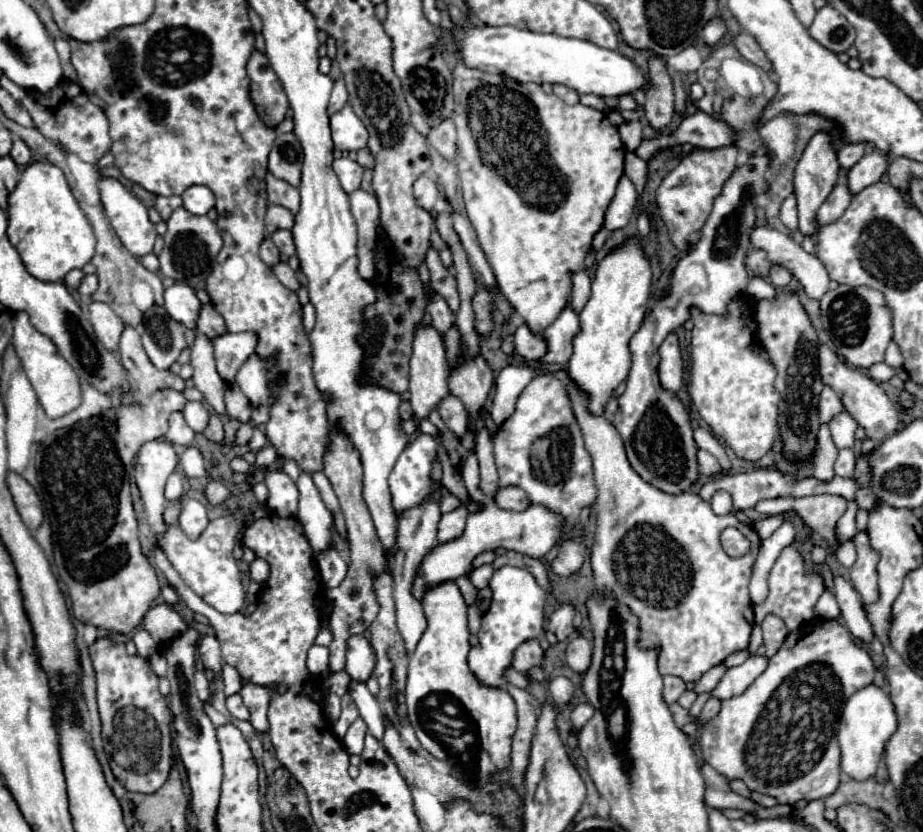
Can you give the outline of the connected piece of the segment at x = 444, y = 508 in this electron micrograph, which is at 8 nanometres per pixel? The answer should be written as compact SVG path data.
M445 492L443 500L441 500L441 514L447 514L447 512L453 512L455 508L459 508L461 502L459 498L455 498L451 492Z

